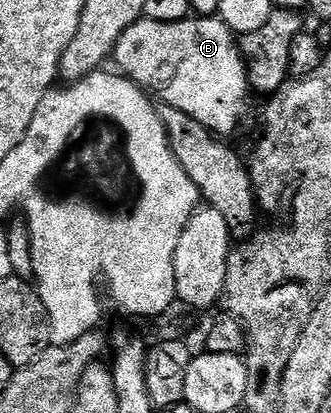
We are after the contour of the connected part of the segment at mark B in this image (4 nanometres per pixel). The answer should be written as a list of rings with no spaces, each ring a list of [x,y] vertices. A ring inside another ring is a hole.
[[[191,16],[180,20],[179,22],[165,22],[164,20],[152,20],[151,18],[142,17],[136,20],[136,24],[132,24],[132,28],[128,28],[128,32],[124,32],[124,36],[120,36],[120,40],[116,44],[112,55],[112,62],[115,62],[117,69],[121,71],[125,77],[131,82],[135,82],[137,86],[142,87],[147,95],[153,96],[162,106],[171,106],[172,108],[180,108],[180,112],[184,112],[188,116],[192,116],[192,120],[196,120],[196,124],[200,124],[209,130],[211,135],[226,136],[222,134],[234,134],[238,130],[238,125],[246,118],[246,113],[250,110],[249,98],[252,98],[250,81],[248,80],[248,72],[246,65],[242,59],[242,53],[238,51],[238,42],[233,30],[228,28],[228,24],[224,24],[221,18],[217,16]]]

